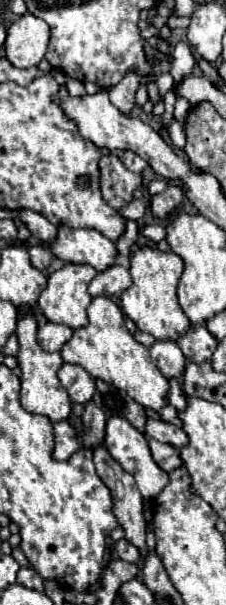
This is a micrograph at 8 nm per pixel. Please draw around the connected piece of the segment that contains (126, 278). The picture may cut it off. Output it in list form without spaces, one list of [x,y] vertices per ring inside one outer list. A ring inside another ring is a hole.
[[[112,264],[104,272],[98,272],[94,280],[88,284],[88,292],[92,296],[118,296],[126,286],[130,286],[132,278],[128,268],[120,264]]]

